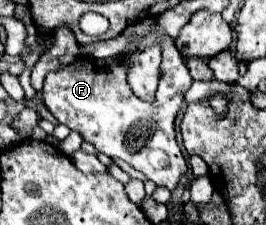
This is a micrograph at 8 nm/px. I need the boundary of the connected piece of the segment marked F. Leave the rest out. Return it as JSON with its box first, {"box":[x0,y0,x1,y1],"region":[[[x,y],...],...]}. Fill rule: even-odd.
{"box":[44,23,192,191],"region":[[[158,23],[148,35],[144,35],[138,45],[126,53],[120,53],[110,59],[92,59],[78,57],[70,65],[62,65],[56,71],[48,73],[44,79],[44,103],[58,123],[78,131],[84,141],[92,143],[98,153],[104,153],[112,159],[122,159],[140,173],[144,173],[158,187],[174,191],[188,171],[188,163],[176,143],[174,119],[184,103],[184,95],[192,85],[192,77],[178,53],[174,39],[166,37]],[[158,43],[162,47],[162,65],[160,65],[160,85],[154,101],[142,101],[134,95],[126,81],[126,69],[130,69],[130,57],[142,49]]]}

